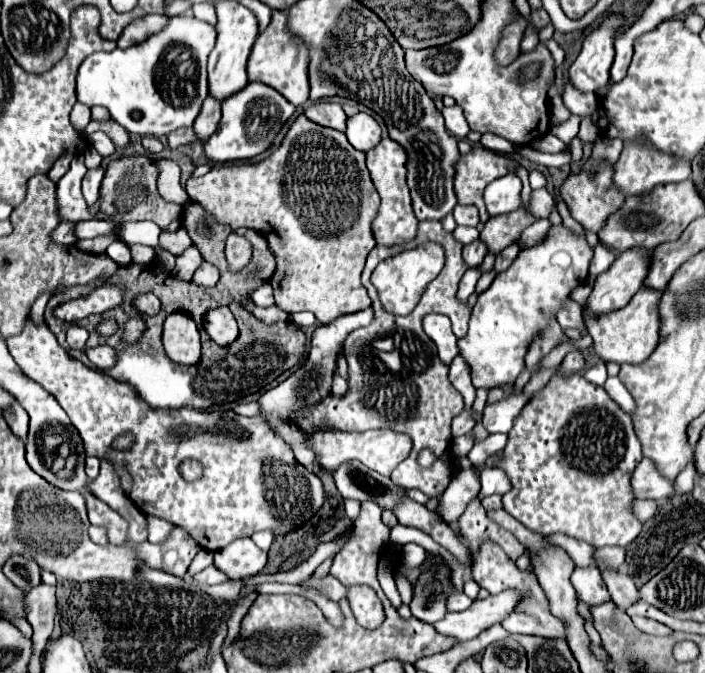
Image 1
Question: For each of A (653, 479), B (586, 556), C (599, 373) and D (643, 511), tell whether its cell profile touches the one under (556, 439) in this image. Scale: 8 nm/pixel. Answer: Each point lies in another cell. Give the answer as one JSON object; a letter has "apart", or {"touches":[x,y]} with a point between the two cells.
{"A":{"touches":[630,476]},"B":{"touches":[571,536]},"C":{"touches":[590,381]},"D":{"touches":[633,513]}}

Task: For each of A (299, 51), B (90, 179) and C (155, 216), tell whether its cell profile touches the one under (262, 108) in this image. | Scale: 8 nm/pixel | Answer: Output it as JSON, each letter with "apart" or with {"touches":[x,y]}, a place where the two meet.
{"A":{"touches":[276,91]},"B":"apart","C":"apart"}

